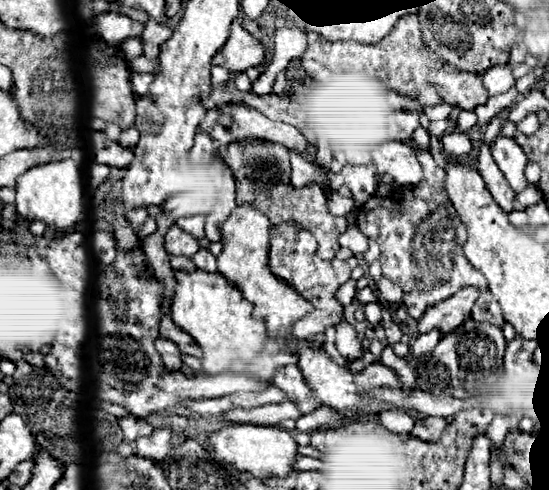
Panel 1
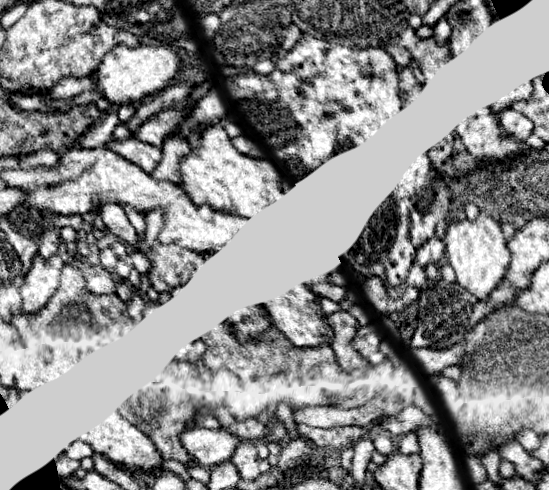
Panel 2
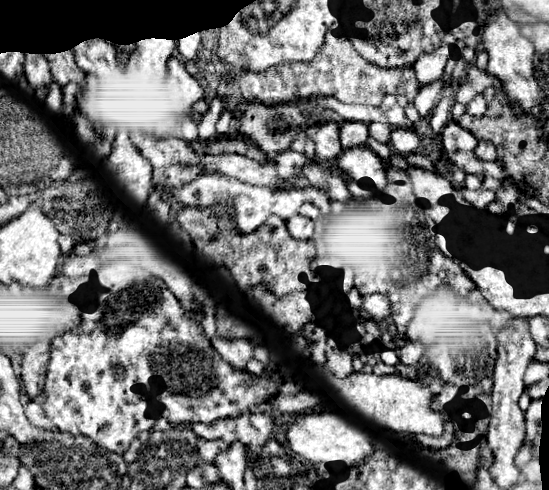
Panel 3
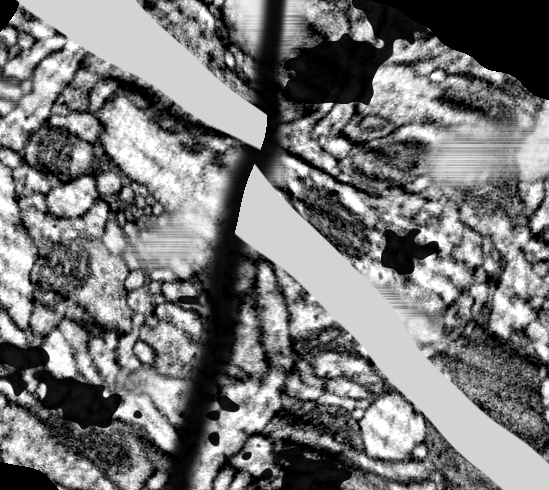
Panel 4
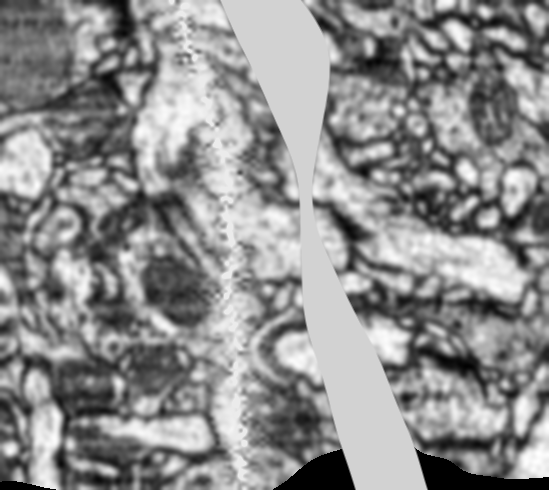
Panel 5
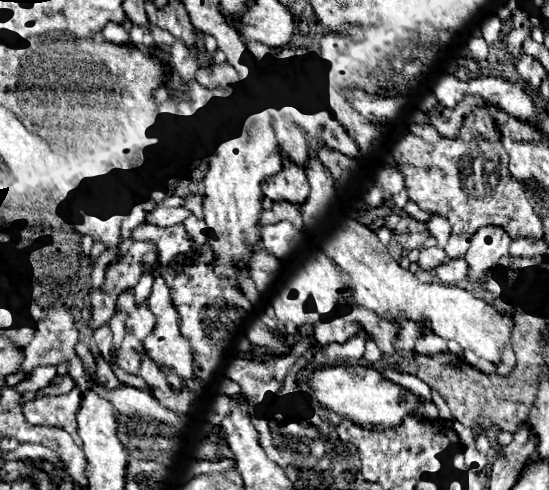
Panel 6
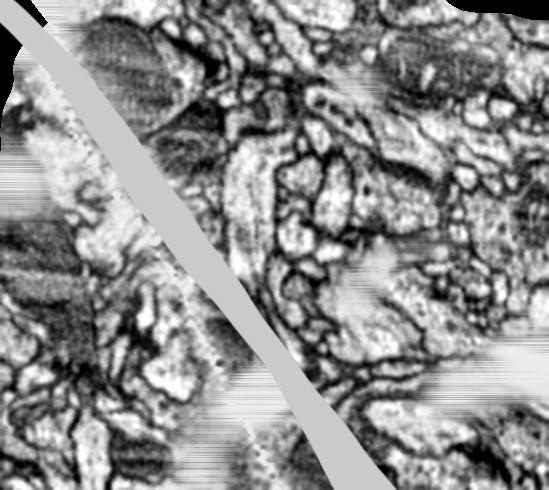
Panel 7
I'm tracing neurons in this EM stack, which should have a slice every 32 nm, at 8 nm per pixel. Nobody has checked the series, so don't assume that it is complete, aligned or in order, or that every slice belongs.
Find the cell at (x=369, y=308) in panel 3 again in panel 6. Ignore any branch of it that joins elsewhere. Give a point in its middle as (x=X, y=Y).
(x=440, y=229)

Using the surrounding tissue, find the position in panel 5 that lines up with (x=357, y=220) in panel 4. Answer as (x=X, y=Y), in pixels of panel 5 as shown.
(x=156, y=304)

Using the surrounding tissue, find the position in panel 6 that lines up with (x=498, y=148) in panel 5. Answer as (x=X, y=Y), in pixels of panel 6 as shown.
(x=476, y=208)

